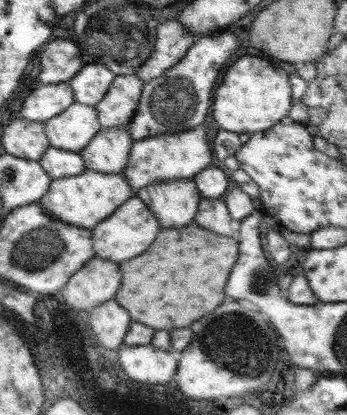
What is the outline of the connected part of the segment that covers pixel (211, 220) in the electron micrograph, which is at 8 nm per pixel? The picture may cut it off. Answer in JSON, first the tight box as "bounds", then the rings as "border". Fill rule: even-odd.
{"bounds":[194,198,240,240],"border":[[[202,198],[194,222],[215,234],[223,234],[235,240],[239,238],[240,222],[231,217],[227,205],[221,199]]]}

